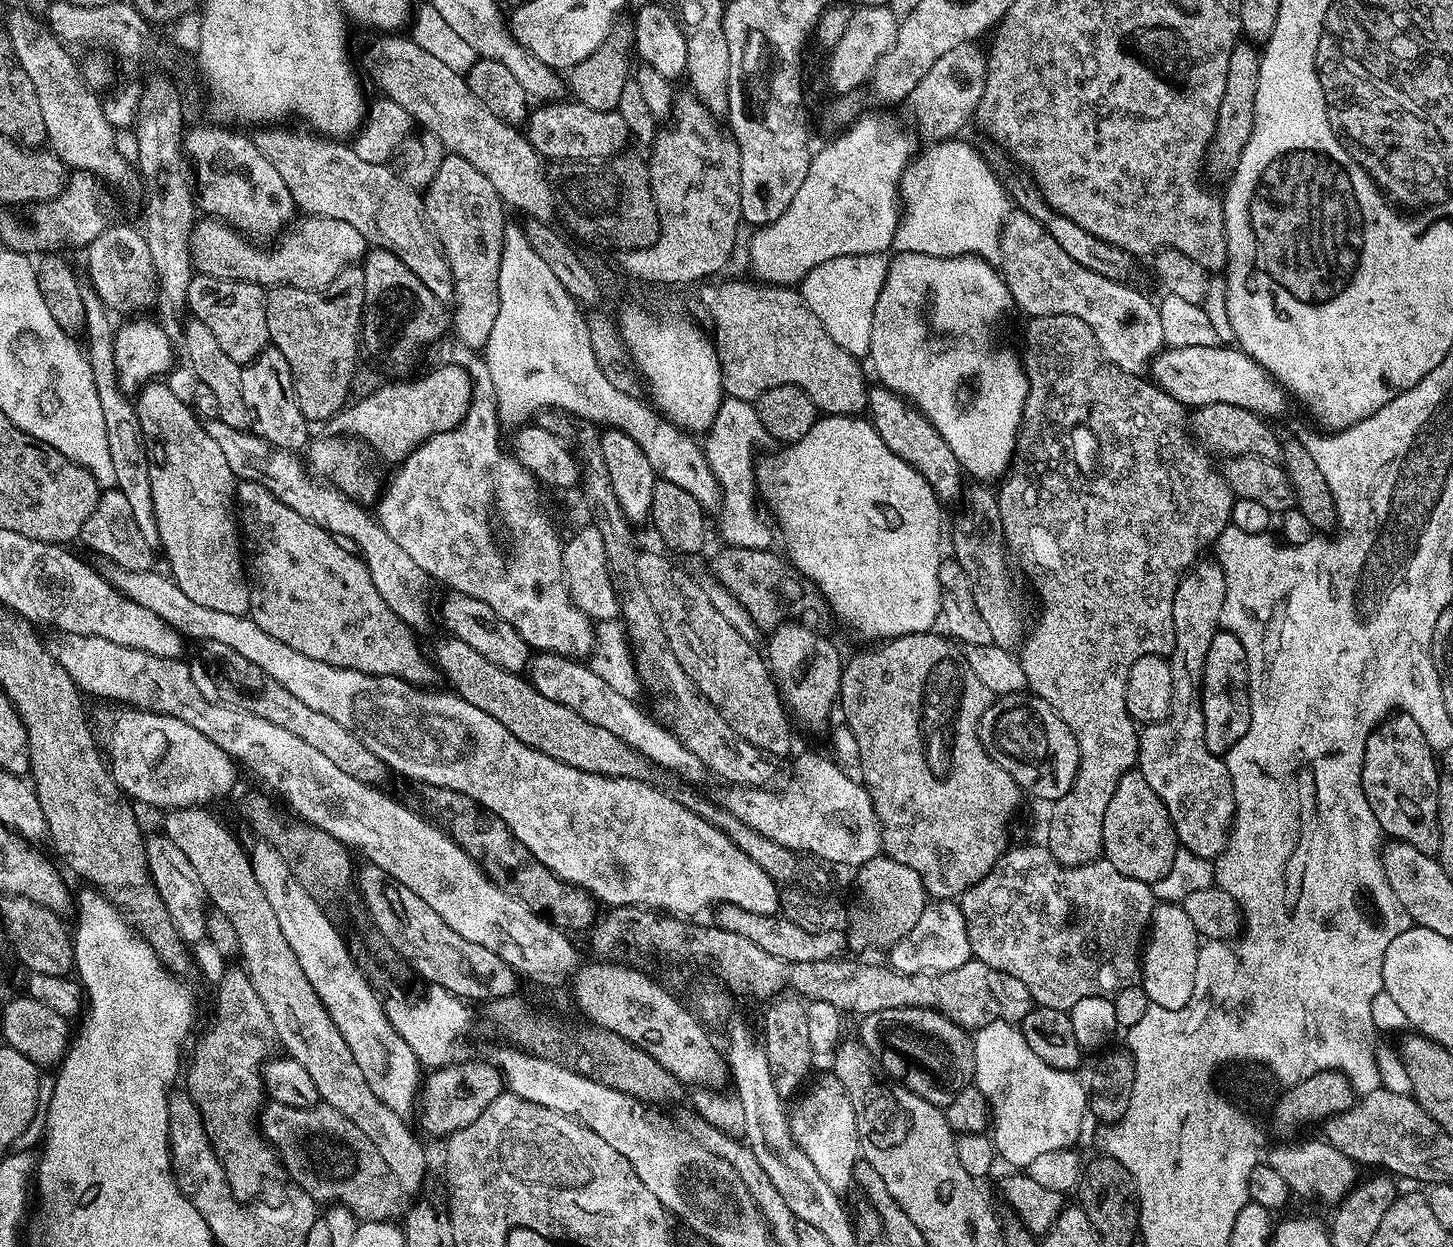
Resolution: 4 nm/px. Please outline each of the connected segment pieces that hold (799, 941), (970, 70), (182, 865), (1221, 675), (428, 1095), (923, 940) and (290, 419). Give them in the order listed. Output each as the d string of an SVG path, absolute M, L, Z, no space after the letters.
M721 904L717 907L714 922L720 928L750 938L767 953L774 954L790 962L822 961L835 959L846 948L846 936L839 927L809 930L797 919L790 920L784 916L762 914L760 910L744 909L737 904Z
M970 41L942 54L911 91L908 106L911 106L917 122L926 126L930 139L951 139L961 133L959 131L968 120L973 119L985 92L985 74L988 72L987 55L978 46L975 41Z
M163 834L149 839L146 844L146 867L150 877L151 887L160 895L166 910L170 914L170 922L174 922L180 939L189 946L195 946L200 939L205 939L207 916L210 901L204 894L204 887L194 874L194 866L190 866L190 858L174 846L174 842Z
M1227 630L1217 631L1210 642L1210 650L1206 650L1204 666L1200 674L1200 709L1204 719L1204 741L1214 755L1223 757L1246 734L1250 726L1250 698L1248 697L1248 655L1242 642Z
M469 1059L467 1062L449 1064L446 1068L429 1071L422 1080L418 1104L424 1107L424 1128L432 1136L447 1137L462 1130L505 1091L506 1085L495 1063Z
M940 898L926 904L913 929L891 945L888 954L889 965L904 975L958 969L972 958L963 907L950 898Z
M271 346L261 350L248 364L241 367L242 402L246 402L251 431L279 448L300 450L310 439L310 421L302 414L296 401L290 362L282 358L282 350Z

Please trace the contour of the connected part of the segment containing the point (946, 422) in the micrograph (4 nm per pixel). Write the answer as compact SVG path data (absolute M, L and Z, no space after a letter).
M900 250L895 253L896 257L888 260L888 273L886 282L878 294L878 302L874 306L874 322L872 323L872 333L870 334L870 346L868 356L872 360L872 368L876 371L876 376L883 387L892 392L896 392L905 400L916 405L923 412L924 417L933 424L942 434L942 438L954 450L954 456L960 460L960 467L965 473L968 472L980 482L997 481L1003 477L1009 464L1012 463L1012 454L1016 449L1016 435L1020 432L1020 418L1024 409L1026 394L1028 393L1028 376L1024 373L1024 365L1021 357L1016 356L1008 348L996 348L996 327L1000 324L1000 319L1004 316L1007 308L1013 307L1012 295L1008 292L1008 287L1003 275L995 267L992 268L987 259L975 254L965 254L963 256L931 256L925 252L910 252Z

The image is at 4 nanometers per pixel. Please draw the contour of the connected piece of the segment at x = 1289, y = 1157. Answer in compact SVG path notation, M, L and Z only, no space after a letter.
M1324 1138L1278 1144L1269 1150L1264 1160L1284 1179L1291 1193L1318 1196L1330 1204L1340 1203L1360 1176L1357 1162Z

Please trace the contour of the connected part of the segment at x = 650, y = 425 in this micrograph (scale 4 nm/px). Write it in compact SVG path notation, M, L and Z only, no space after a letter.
M509 223L504 229L504 245L498 266L498 314L494 318L494 328L490 330L490 338L482 349L482 359L490 370L492 395L496 397L496 408L500 412L501 421L505 425L520 426L540 408L562 407L597 426L617 428L634 438L638 446L642 446L642 454L646 454L659 479L682 486L682 490L687 490L694 494L694 498L698 498L704 509L715 509L720 504L720 487L714 478L714 470L710 470L710 462L701 441L693 433L661 415L644 398L623 393L609 383L594 358L587 326L581 305L563 289L562 283L554 278L553 271L546 266L541 255L530 246L525 229L520 224Z

